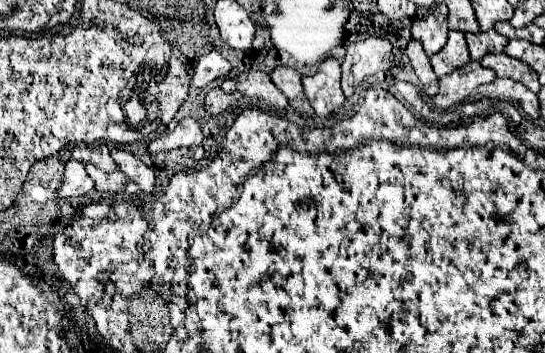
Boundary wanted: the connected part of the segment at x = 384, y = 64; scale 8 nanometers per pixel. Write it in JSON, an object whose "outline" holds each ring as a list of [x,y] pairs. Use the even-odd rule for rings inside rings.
{"outline":[[[370,37],[348,47],[342,61],[342,89],[350,97],[360,81],[378,71],[386,71],[394,65],[392,43],[382,37]]]}

